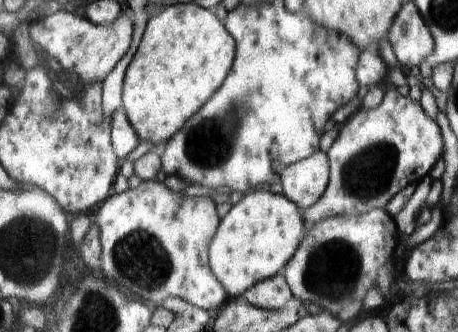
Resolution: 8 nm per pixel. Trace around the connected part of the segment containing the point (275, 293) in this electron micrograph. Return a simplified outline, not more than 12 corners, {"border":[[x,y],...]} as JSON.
{"border":[[285,277],[258,282],[241,300],[266,310],[294,298]]}

